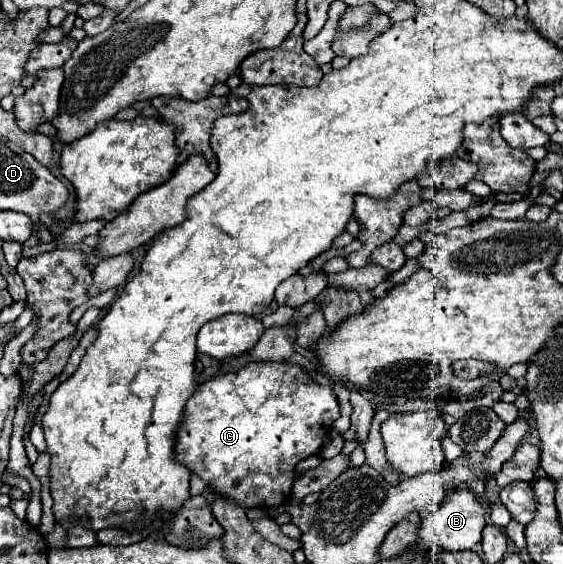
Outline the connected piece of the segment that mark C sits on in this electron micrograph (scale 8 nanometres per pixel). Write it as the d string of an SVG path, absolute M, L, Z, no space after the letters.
M252 361L252 363L244 365L242 369L228 371L224 375L216 375L216 377L204 381L198 387L198 393L186 405L186 421L182 421L182 427L176 433L176 455L178 455L178 461L184 461L186 467L190 467L190 471L198 473L214 489L214 493L220 493L224 497L236 499L242 505L246 505L248 509L250 507L272 507L272 505L278 505L278 503L288 501L290 489L292 489L292 483L294 483L294 469L296 469L298 461L302 461L302 459L306 459L310 455L320 453L322 439L328 435L332 423L338 417L340 417L340 407L338 407L338 399L336 399L332 387L330 385L316 383L310 377L310 373L304 371L302 365L290 363L290 361Z

